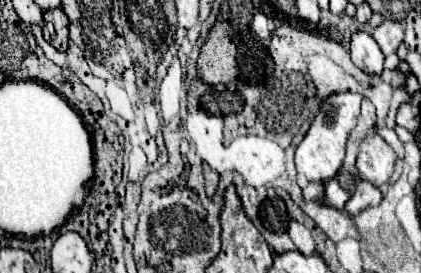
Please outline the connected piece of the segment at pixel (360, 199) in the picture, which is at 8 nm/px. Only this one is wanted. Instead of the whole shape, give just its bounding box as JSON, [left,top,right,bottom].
[345,180,383,216]

